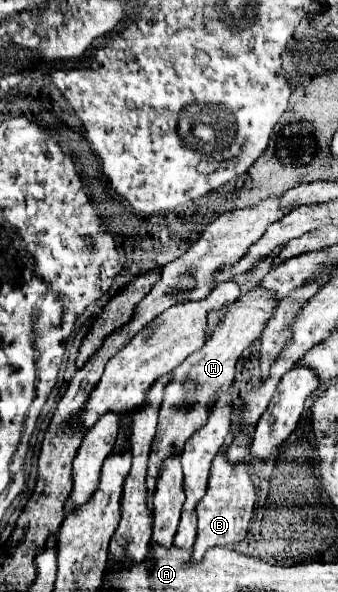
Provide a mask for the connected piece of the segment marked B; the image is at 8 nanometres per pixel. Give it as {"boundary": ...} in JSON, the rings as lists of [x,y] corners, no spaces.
{"boundary":[[[220,449],[220,453],[212,461],[210,469],[210,481],[208,481],[208,493],[196,507],[198,513],[198,537],[194,543],[192,561],[202,559],[206,549],[210,547],[230,547],[246,537],[248,523],[254,517],[254,503],[256,503],[256,487],[250,475],[248,465],[232,465],[226,459],[226,449]]]}

